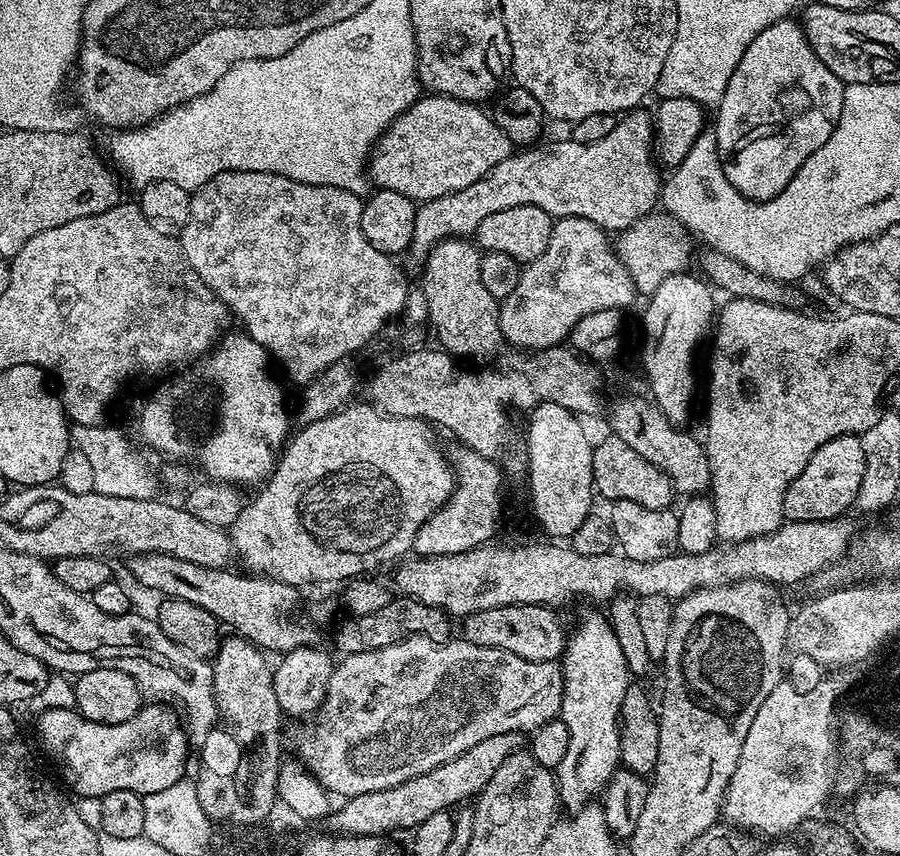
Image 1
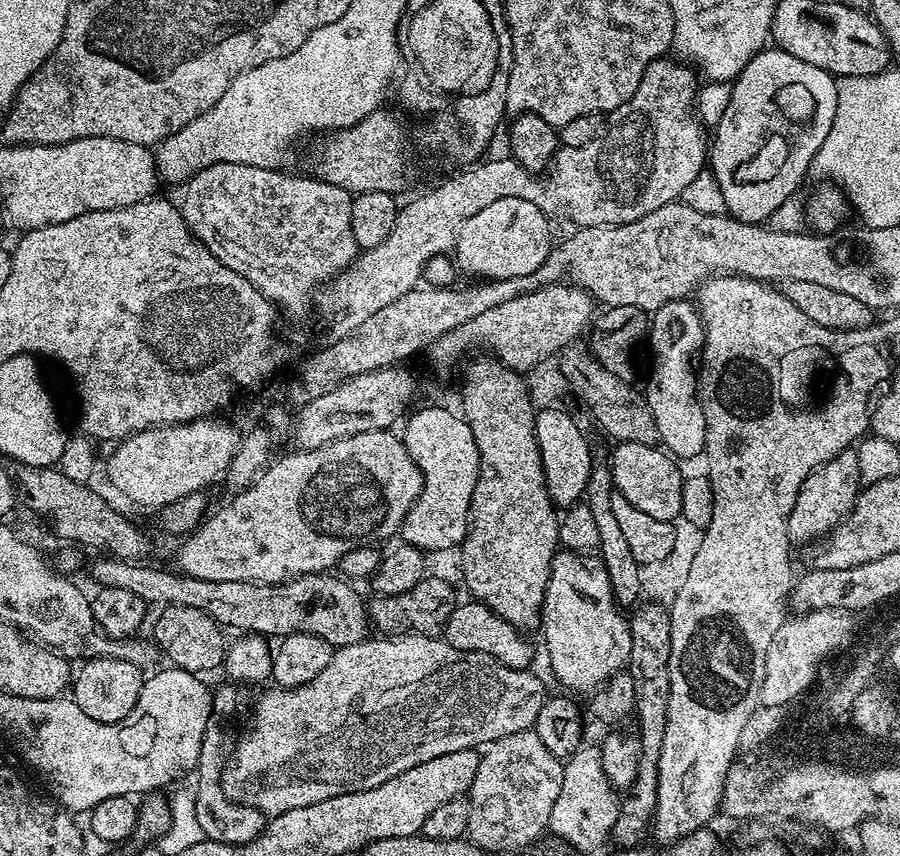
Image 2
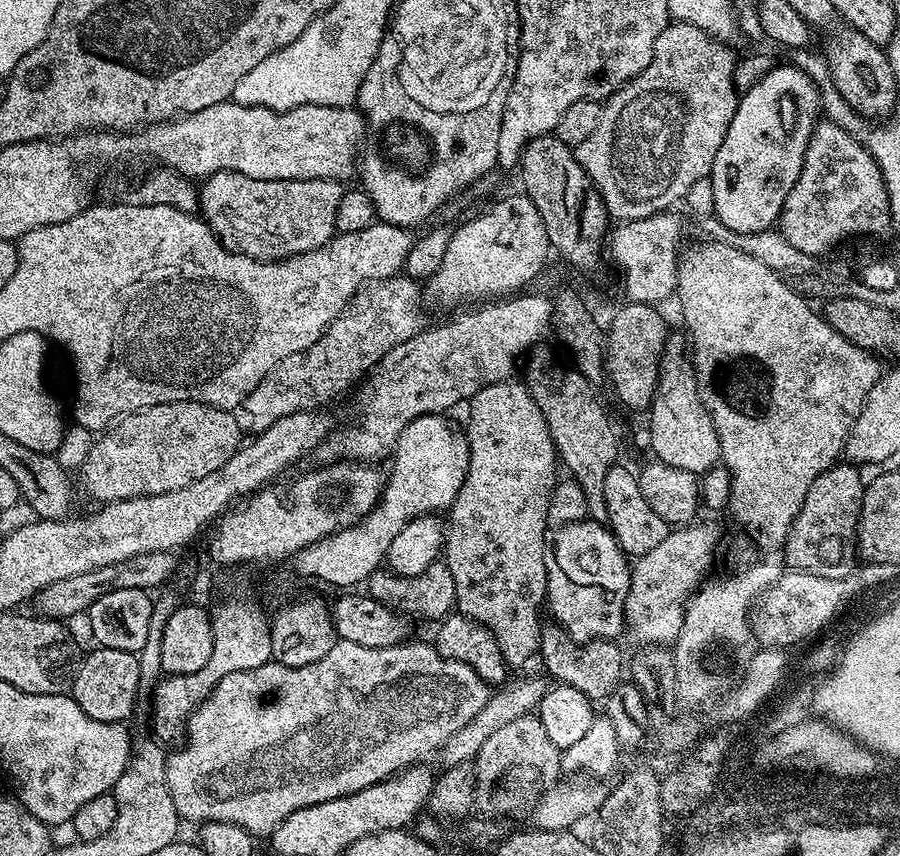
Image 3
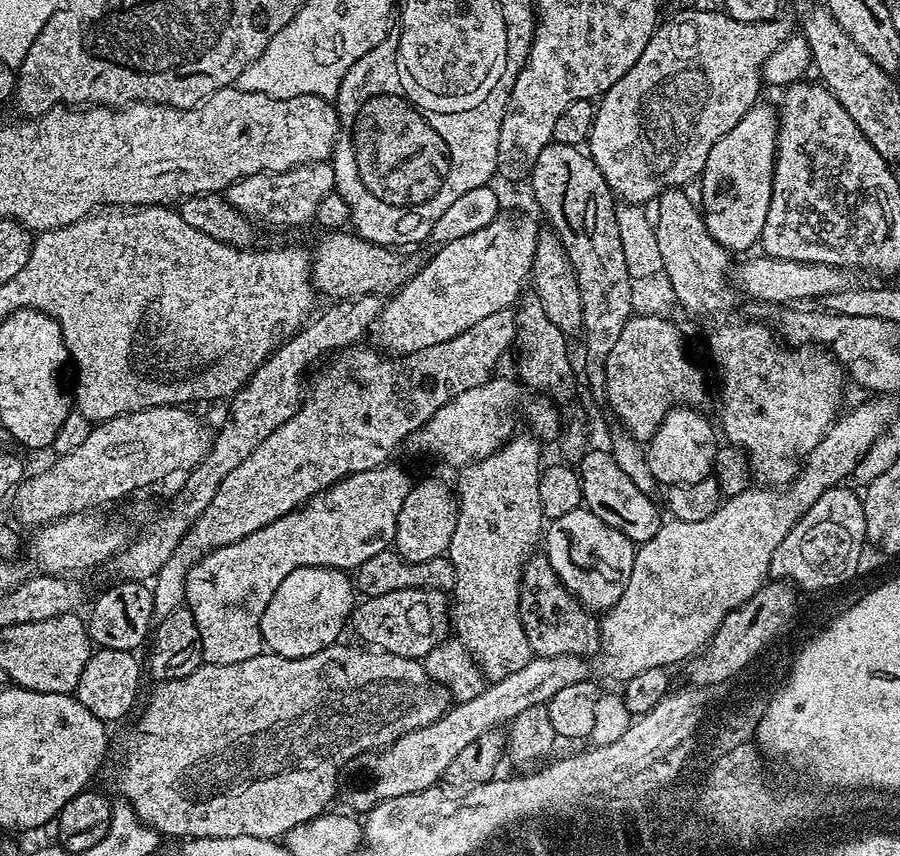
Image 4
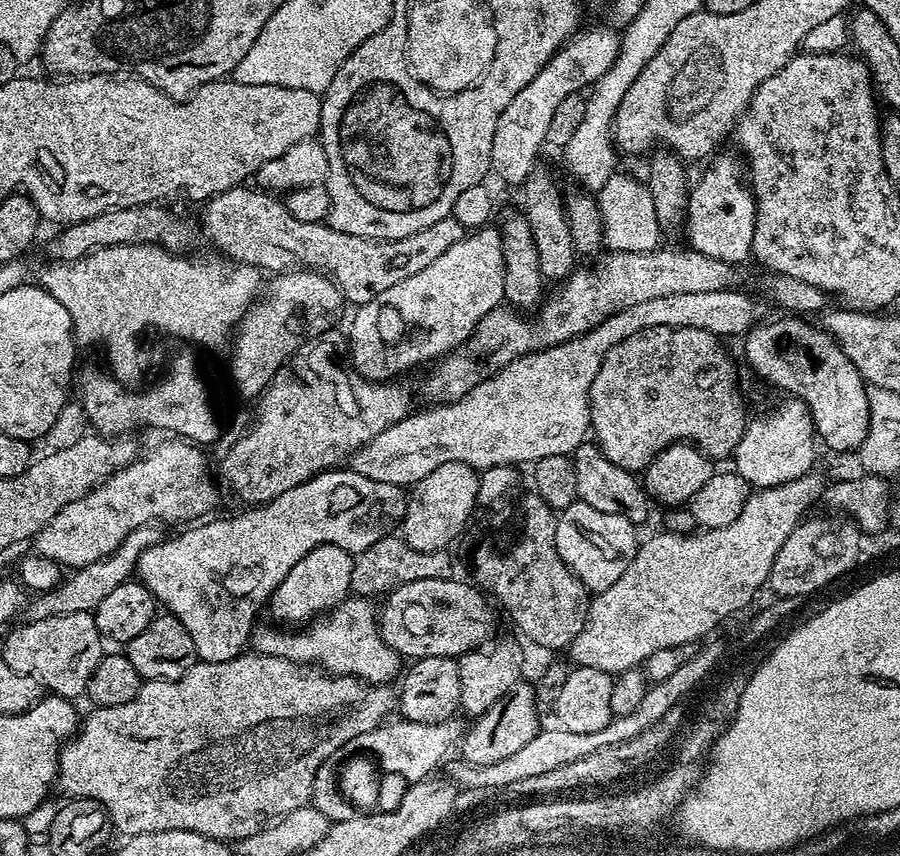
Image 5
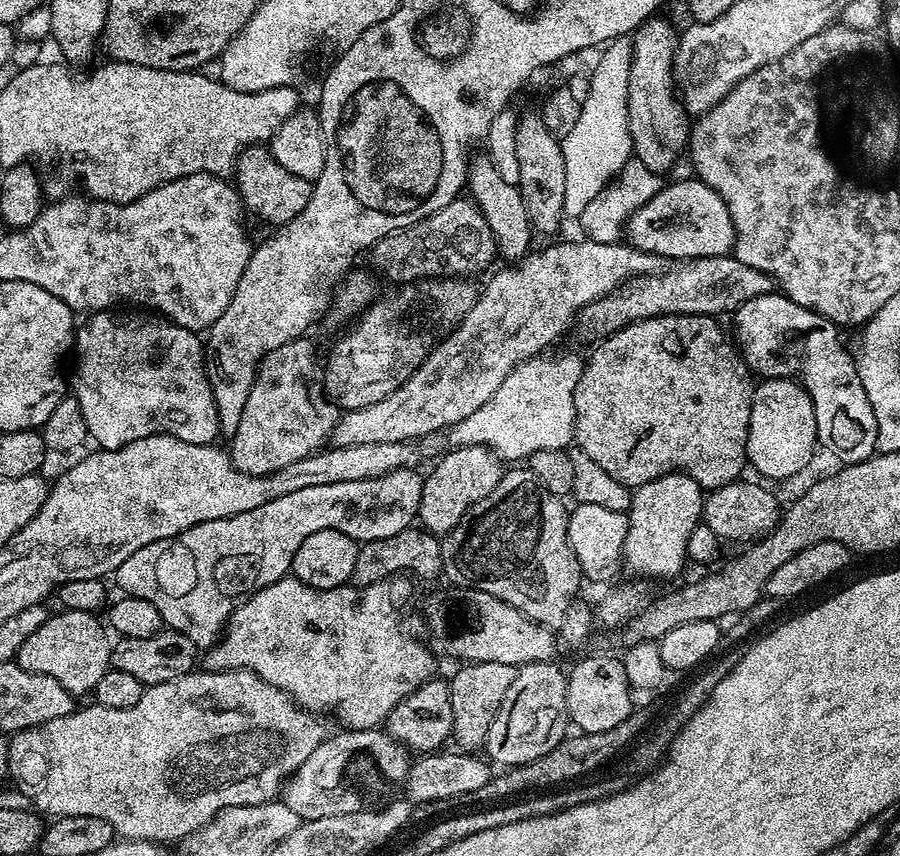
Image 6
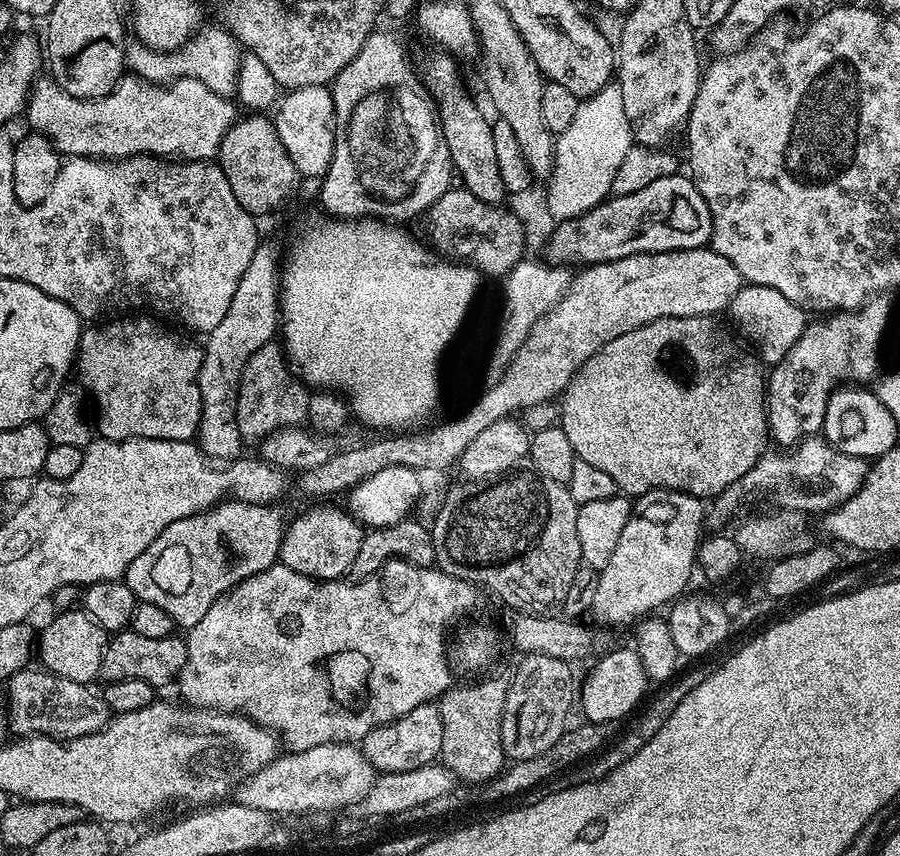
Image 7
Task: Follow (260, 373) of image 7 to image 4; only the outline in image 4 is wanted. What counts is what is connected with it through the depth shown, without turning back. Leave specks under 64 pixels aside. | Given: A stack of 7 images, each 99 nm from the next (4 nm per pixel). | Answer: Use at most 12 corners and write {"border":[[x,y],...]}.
{"border":[[498,310],[400,355],[329,359],[150,584],[153,621],[215,548],[383,468],[515,343]]}

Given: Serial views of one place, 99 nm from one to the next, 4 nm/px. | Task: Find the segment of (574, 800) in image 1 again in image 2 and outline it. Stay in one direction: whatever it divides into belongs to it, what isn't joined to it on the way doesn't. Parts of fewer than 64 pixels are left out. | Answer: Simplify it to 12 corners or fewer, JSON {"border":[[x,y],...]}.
{"border":[[557,551],[538,627],[569,693],[627,665],[628,622],[595,555]]}

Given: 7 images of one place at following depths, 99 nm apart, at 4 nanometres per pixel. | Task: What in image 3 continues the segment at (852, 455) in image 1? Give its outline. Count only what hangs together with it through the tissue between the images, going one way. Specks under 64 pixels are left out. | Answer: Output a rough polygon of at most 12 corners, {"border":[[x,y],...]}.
{"border":[[837,462],[806,490],[789,569],[848,578],[866,485]]}

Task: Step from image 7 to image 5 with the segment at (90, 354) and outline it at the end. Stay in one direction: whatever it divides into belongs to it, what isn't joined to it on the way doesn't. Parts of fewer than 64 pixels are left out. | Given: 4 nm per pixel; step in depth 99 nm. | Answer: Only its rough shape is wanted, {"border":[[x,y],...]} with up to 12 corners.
{"border":[[188,352],[145,392],[88,368],[78,403],[105,438],[161,428],[197,446],[222,435]]}

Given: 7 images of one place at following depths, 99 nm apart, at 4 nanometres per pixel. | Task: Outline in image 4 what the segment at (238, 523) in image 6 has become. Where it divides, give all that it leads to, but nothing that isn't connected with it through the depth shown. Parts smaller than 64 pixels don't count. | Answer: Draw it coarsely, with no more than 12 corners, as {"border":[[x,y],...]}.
{"border":[[389,462],[215,548],[184,599],[203,663],[265,651],[306,566],[389,551],[414,483]]}

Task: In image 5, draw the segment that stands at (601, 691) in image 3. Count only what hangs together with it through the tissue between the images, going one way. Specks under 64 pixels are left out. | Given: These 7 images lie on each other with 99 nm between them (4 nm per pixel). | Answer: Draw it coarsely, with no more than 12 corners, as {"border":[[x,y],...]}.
{"border":[[530,492],[488,516],[475,587],[540,648],[567,649],[590,593]]}

